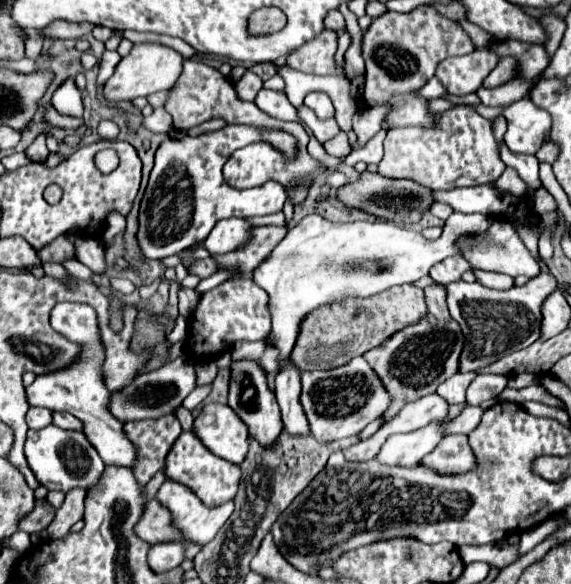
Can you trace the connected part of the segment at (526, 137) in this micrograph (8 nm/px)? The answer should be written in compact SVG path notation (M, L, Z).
M520 99L518 103L506 108L486 107L480 103L473 109L484 118L506 117L508 131L504 141L512 153L534 155L550 135L550 115L540 107L534 107L530 99Z

